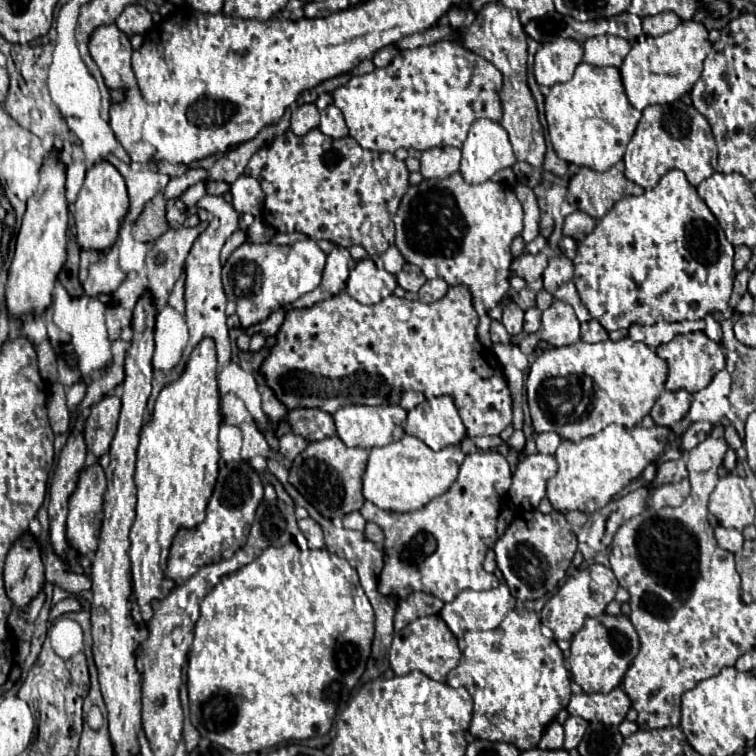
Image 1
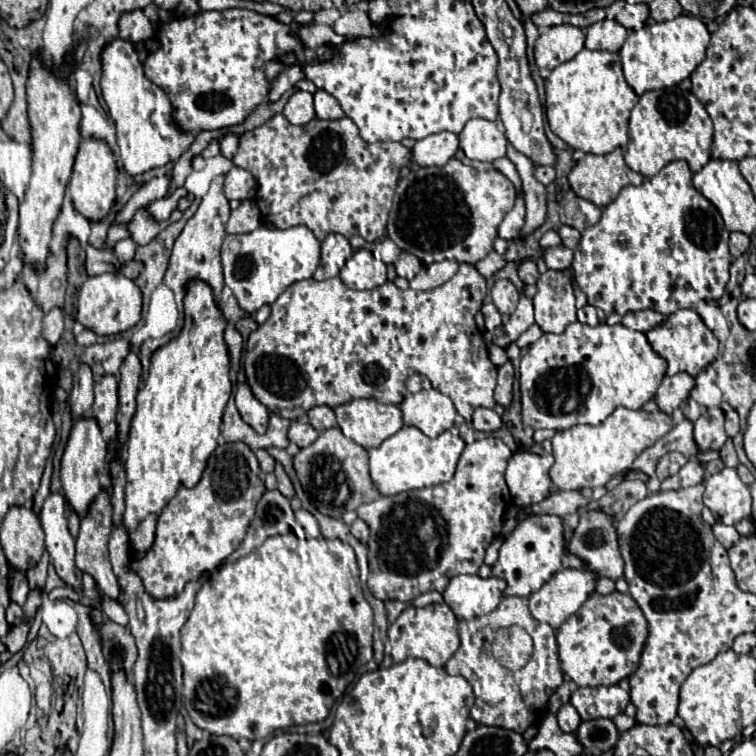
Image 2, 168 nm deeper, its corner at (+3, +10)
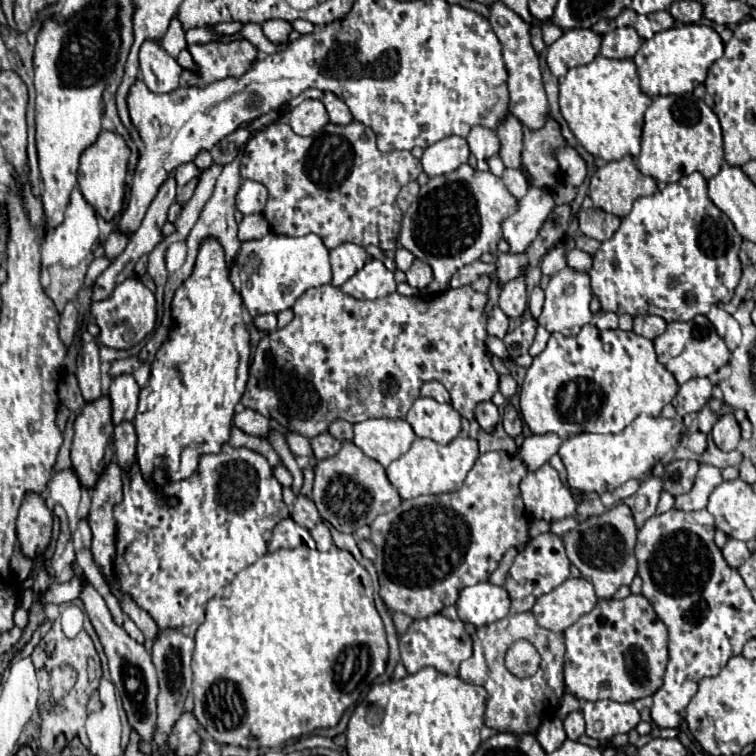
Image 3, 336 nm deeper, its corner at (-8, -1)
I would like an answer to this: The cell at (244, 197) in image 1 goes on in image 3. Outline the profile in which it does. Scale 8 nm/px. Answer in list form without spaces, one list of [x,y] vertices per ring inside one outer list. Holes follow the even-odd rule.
[[[244,181],[238,195],[236,195],[236,207],[244,215],[262,213],[264,205],[266,205],[266,199],[268,199],[268,191],[266,191],[266,187],[262,183]]]

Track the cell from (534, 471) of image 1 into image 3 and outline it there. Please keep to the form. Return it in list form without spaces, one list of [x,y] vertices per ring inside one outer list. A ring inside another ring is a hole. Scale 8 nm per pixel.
[[[542,465],[520,481],[520,493],[526,511],[536,519],[558,521],[562,517],[576,515],[576,503],[570,489],[560,481],[558,471],[552,465]]]

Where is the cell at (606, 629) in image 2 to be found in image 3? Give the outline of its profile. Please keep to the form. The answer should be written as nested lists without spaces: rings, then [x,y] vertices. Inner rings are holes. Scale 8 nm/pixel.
[[[630,595],[622,601],[598,601],[596,607],[578,619],[568,631],[566,637],[566,661],[564,661],[564,675],[566,675],[566,691],[570,691],[578,699],[586,701],[634,701],[646,695],[652,695],[660,683],[668,663],[668,631],[664,623],[652,611],[652,605],[642,595]]]

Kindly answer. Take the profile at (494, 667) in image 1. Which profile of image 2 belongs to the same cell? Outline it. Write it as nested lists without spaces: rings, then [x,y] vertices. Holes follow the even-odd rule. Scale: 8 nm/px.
[[[505,596],[493,612],[473,620],[459,620],[459,638],[461,638],[461,646],[445,664],[445,668],[449,674],[463,676],[473,686],[475,704],[471,708],[471,718],[477,724],[499,726],[499,728],[515,730],[519,734],[523,734],[531,724],[537,724],[547,708],[551,694],[563,682],[563,672],[557,656],[555,630],[549,624],[533,620],[527,608],[527,598]],[[513,624],[527,630],[535,642],[535,652],[531,660],[527,662],[527,666],[523,666],[517,672],[503,668],[491,654],[491,642],[495,632],[499,628],[507,628]]]

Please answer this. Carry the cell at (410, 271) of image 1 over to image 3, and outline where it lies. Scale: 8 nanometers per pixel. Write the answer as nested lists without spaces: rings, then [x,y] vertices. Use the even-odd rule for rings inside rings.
[[[414,259],[412,267],[406,271],[406,277],[408,277],[410,287],[422,291],[432,283],[432,269],[430,269],[428,263],[424,263],[420,259]]]

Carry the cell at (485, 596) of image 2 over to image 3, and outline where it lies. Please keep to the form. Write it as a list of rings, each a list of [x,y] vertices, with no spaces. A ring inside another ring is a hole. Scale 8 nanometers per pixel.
[[[484,581],[472,587],[464,587],[464,591],[460,591],[456,609],[464,623],[482,627],[504,619],[510,613],[510,597],[504,587]]]

